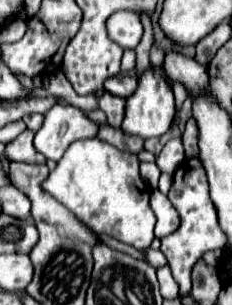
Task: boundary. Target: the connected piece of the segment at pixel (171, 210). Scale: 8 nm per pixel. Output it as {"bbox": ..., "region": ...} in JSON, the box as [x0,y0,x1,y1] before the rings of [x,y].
{"bbox":[150,189,180,238],"region":[[[158,189],[150,194],[150,207],[156,217],[155,238],[167,237],[179,227],[180,217],[176,209],[171,205],[167,195],[164,195]]]}

